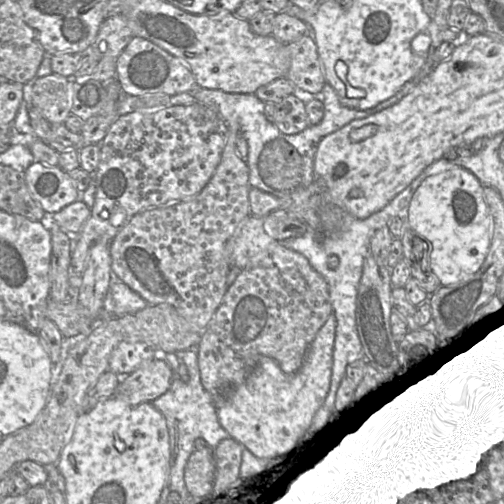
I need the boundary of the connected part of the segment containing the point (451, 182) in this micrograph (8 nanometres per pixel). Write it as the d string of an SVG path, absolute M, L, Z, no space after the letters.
M464 168L424 179L414 192L405 220L428 243L429 265L441 286L469 279L483 264L492 235L492 217L483 185Z

